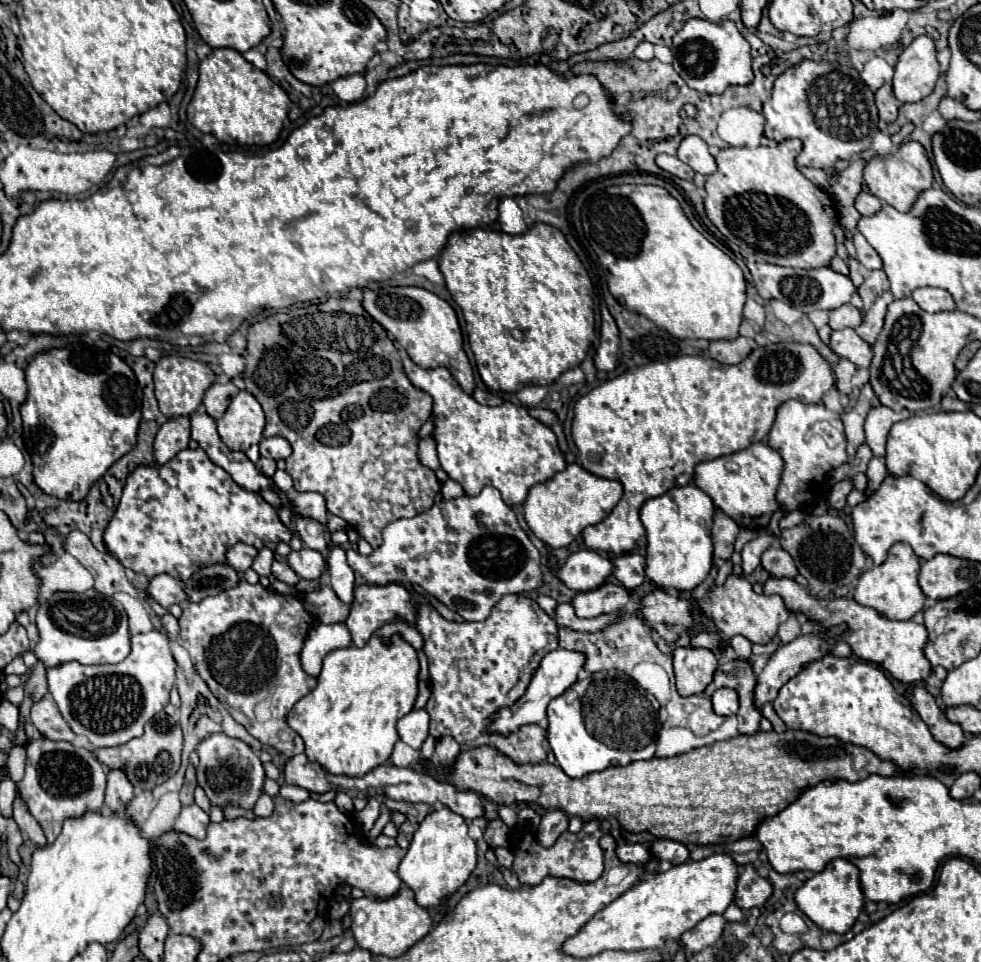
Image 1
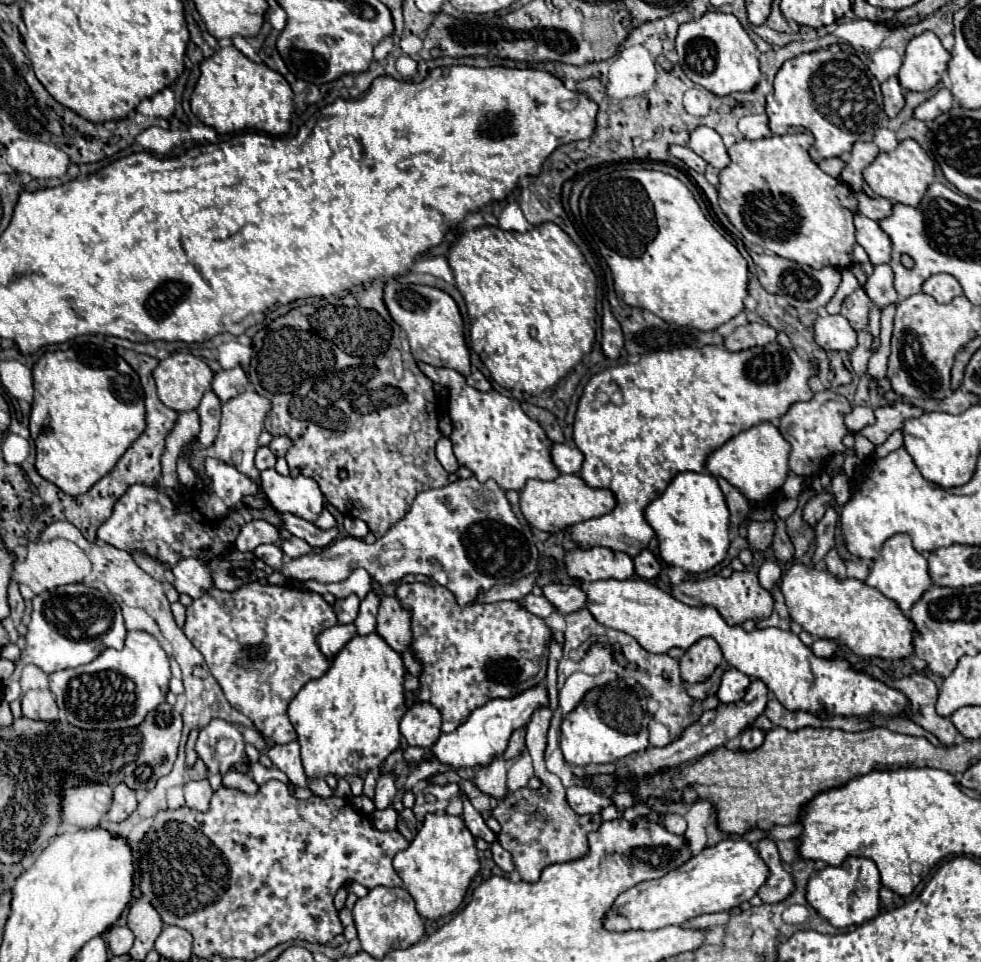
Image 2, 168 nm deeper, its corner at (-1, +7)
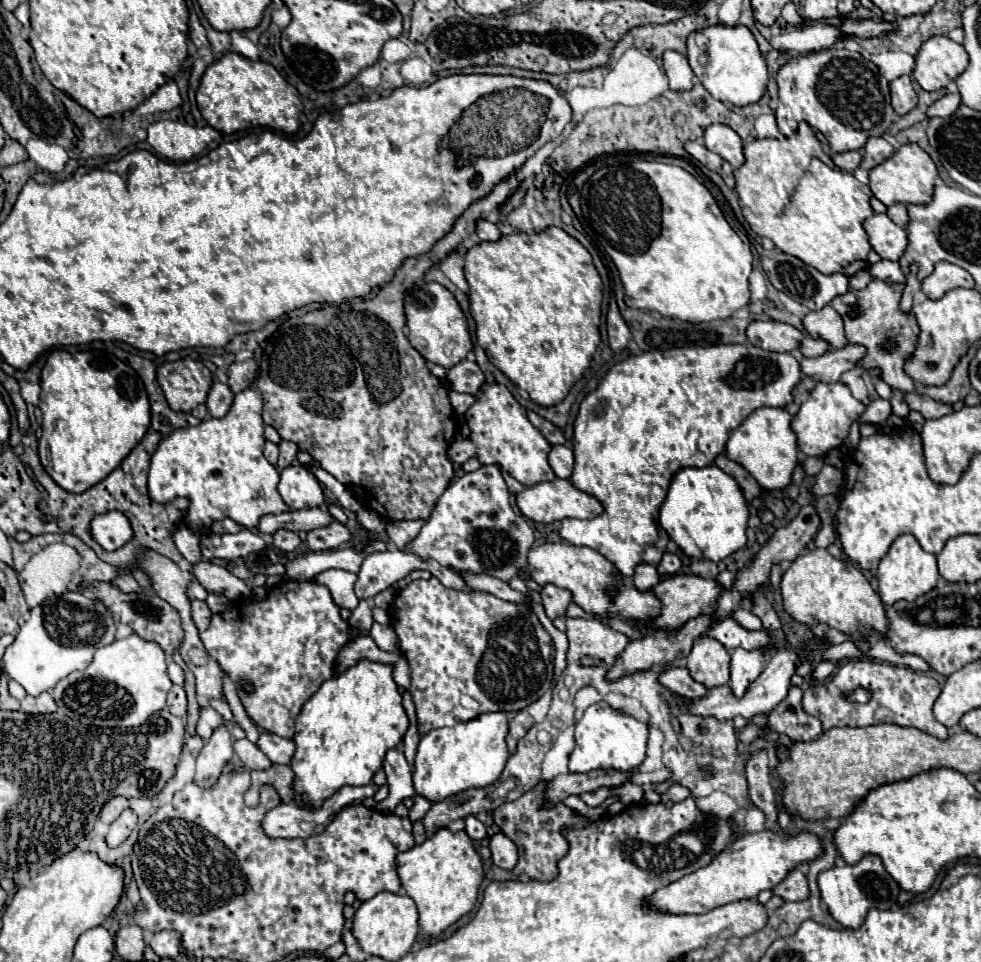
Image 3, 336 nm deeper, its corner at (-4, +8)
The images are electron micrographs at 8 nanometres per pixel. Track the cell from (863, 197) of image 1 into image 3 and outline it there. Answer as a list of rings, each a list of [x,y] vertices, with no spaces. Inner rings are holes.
[[[892,204],[892,206],[888,206],[886,214],[888,214],[888,218],[896,226],[906,226],[906,222],[908,222],[908,214],[906,214],[906,206],[904,204]]]

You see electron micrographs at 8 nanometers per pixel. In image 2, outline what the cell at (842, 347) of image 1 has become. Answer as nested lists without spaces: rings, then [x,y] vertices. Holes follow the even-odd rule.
[[[819,315],[813,323],[815,343],[825,351],[853,351],[857,333],[843,315]]]

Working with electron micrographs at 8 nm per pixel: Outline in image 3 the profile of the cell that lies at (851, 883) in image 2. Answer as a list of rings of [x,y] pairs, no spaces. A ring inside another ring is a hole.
[[[874,854],[864,856],[854,866],[834,866],[830,870],[820,872],[818,888],[822,894],[822,902],[828,906],[828,912],[844,928],[860,928],[866,920],[868,910],[872,910],[872,908],[890,910],[896,904],[896,898],[900,892],[900,886],[886,872],[882,860]]]

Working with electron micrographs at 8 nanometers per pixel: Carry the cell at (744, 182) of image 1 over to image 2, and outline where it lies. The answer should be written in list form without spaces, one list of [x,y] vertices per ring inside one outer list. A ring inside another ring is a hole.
[[[809,133],[773,135],[759,141],[749,141],[743,136],[734,142],[733,147],[727,147],[731,165],[719,173],[719,205],[747,241],[813,269],[827,265],[845,269],[853,265],[853,211],[857,211],[857,197],[845,183],[819,169],[819,165],[809,157],[811,143],[813,137]]]

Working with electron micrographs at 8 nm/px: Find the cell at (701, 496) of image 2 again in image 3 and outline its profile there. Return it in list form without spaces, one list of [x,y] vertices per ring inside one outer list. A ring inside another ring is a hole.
[[[718,466],[682,468],[672,478],[658,520],[670,540],[674,540],[688,558],[720,562],[746,544],[748,504],[736,480],[724,474]]]

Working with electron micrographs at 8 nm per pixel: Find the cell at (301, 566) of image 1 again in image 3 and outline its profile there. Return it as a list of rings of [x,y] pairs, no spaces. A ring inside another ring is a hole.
[[[278,530],[272,538],[274,538],[274,546],[284,554],[292,554],[302,546],[302,540],[298,538],[298,534],[288,530]]]

